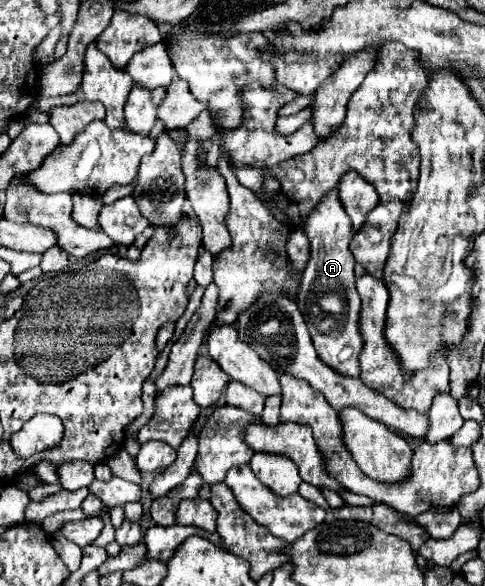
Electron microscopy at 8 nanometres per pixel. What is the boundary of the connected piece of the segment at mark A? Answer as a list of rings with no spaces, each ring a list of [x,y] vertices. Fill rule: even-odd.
[[[332,191],[314,207],[314,211],[308,217],[304,231],[310,241],[310,259],[302,273],[302,285],[298,291],[296,305],[306,319],[318,357],[336,373],[358,379],[358,353],[364,343],[358,329],[360,297],[354,287],[356,261],[348,249],[352,241],[352,223],[348,223],[348,215],[344,215],[342,209],[344,207],[340,207],[338,193]]]

